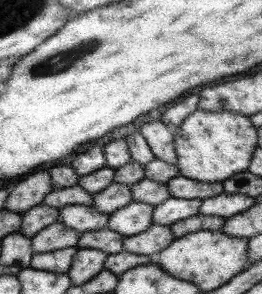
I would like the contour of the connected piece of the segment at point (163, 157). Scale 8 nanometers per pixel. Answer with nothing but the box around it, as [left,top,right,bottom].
[138,120,177,165]

